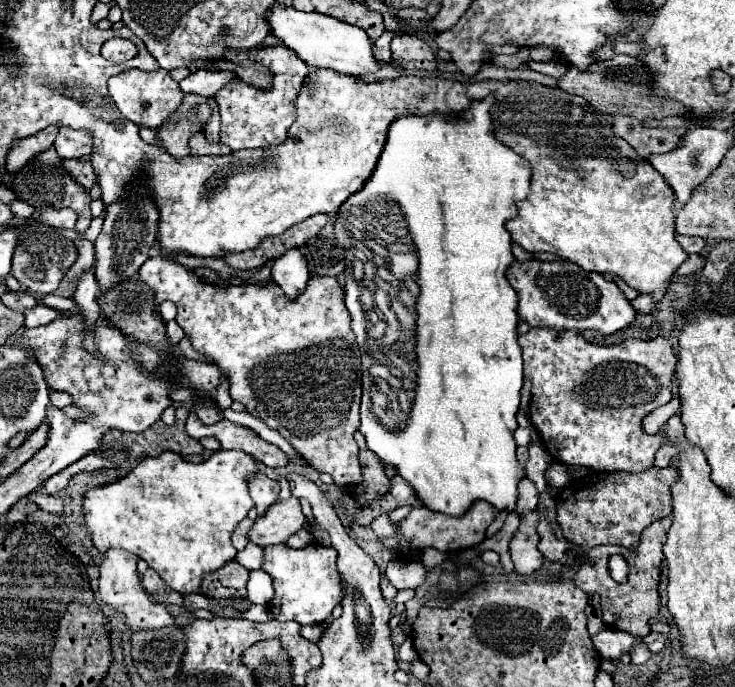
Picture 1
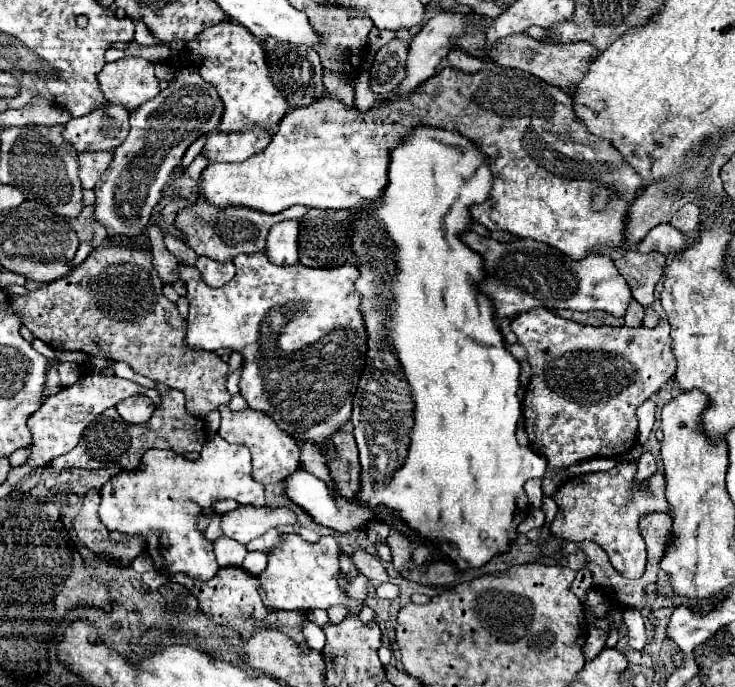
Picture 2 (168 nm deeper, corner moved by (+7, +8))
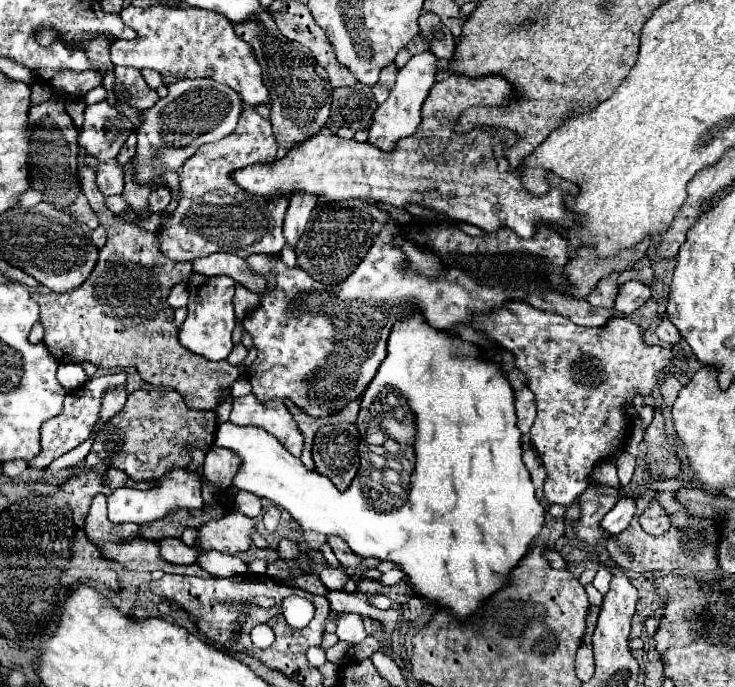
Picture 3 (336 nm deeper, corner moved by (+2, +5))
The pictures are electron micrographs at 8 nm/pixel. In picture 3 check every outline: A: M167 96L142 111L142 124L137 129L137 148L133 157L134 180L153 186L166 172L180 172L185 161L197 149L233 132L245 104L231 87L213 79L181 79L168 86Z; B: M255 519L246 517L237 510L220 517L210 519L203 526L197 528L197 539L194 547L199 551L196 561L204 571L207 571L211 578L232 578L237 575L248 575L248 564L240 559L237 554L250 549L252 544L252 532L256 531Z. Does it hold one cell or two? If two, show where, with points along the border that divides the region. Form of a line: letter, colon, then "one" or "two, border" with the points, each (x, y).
A: one
B: two, border (199, 555), (211, 550), (236, 555)

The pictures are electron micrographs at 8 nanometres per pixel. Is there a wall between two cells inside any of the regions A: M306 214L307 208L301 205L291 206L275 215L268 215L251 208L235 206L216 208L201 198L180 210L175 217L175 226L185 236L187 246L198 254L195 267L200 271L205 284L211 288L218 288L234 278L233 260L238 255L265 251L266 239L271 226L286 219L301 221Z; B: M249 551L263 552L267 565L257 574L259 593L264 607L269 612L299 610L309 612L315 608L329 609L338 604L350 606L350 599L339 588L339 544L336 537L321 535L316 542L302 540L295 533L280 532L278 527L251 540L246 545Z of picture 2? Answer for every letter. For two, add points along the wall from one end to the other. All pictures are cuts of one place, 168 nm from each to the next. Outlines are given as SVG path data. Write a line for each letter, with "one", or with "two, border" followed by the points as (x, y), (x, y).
A: two, border (198, 257), (204, 255), (218, 262), (232, 262)
B: one

